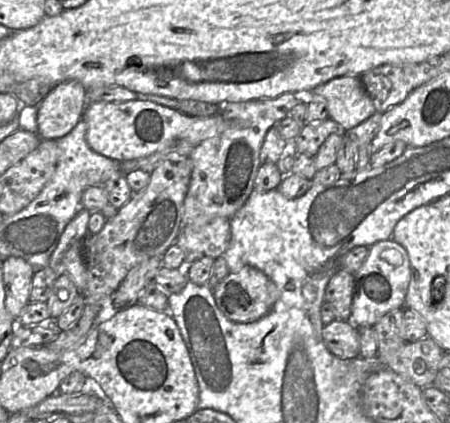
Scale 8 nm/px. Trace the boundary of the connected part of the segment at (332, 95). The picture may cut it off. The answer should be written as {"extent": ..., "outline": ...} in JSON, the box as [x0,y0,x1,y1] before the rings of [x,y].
{"extent":[302,75,376,131],"outline":[[[345,75],[331,79],[317,86],[310,93],[303,94],[302,99],[307,99],[307,95],[311,94],[323,97],[326,100],[328,117],[340,124],[345,131],[358,126],[376,112],[373,102],[358,76]]]}

